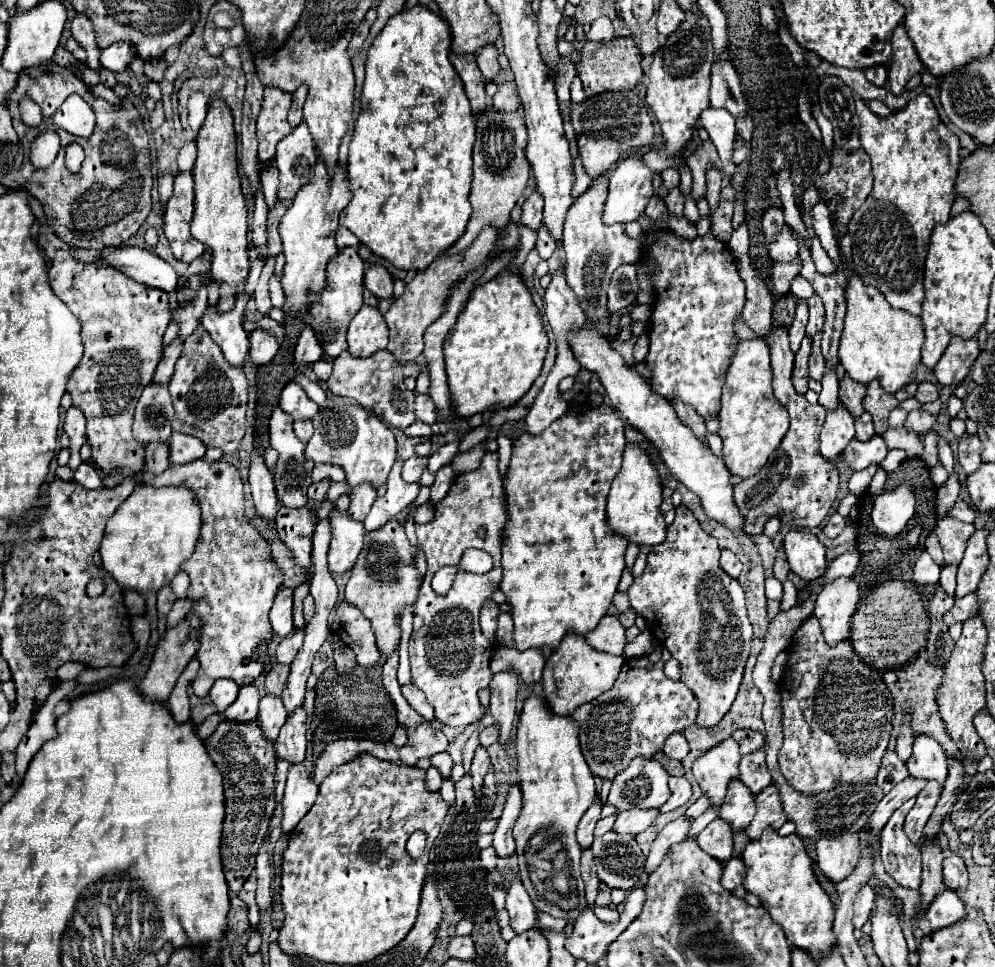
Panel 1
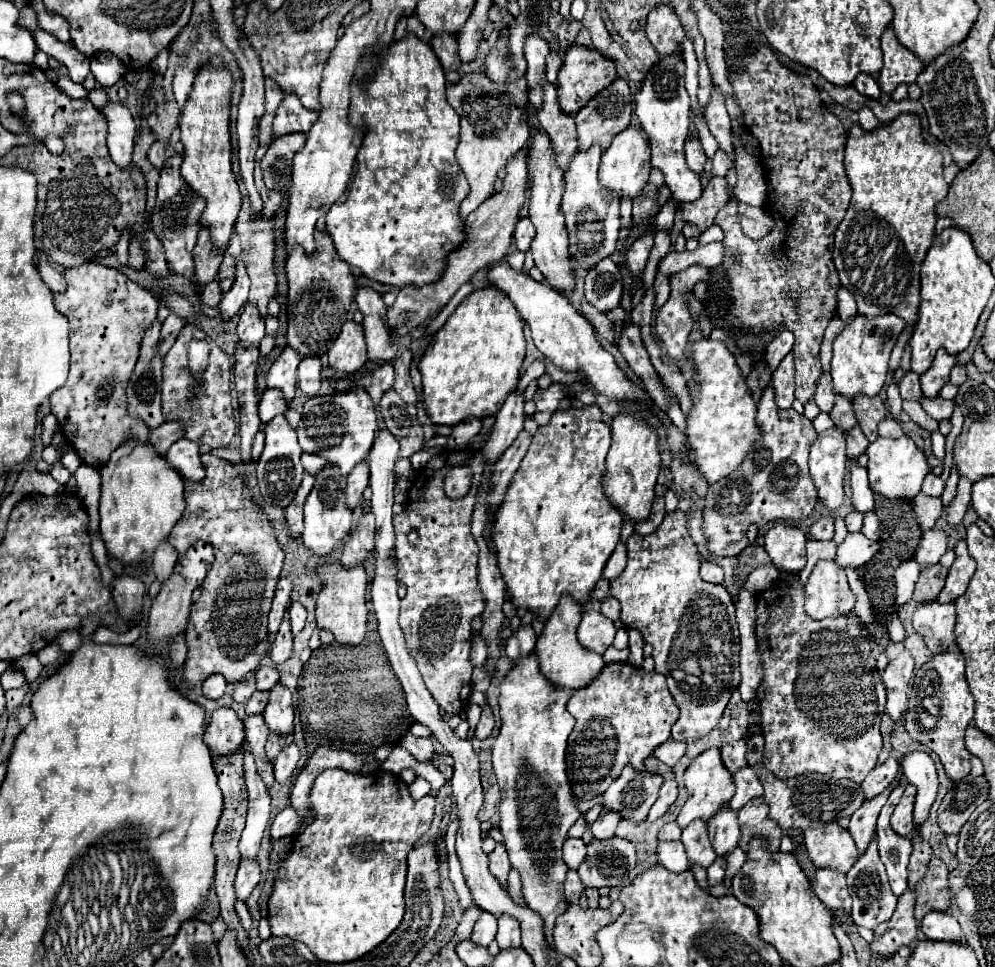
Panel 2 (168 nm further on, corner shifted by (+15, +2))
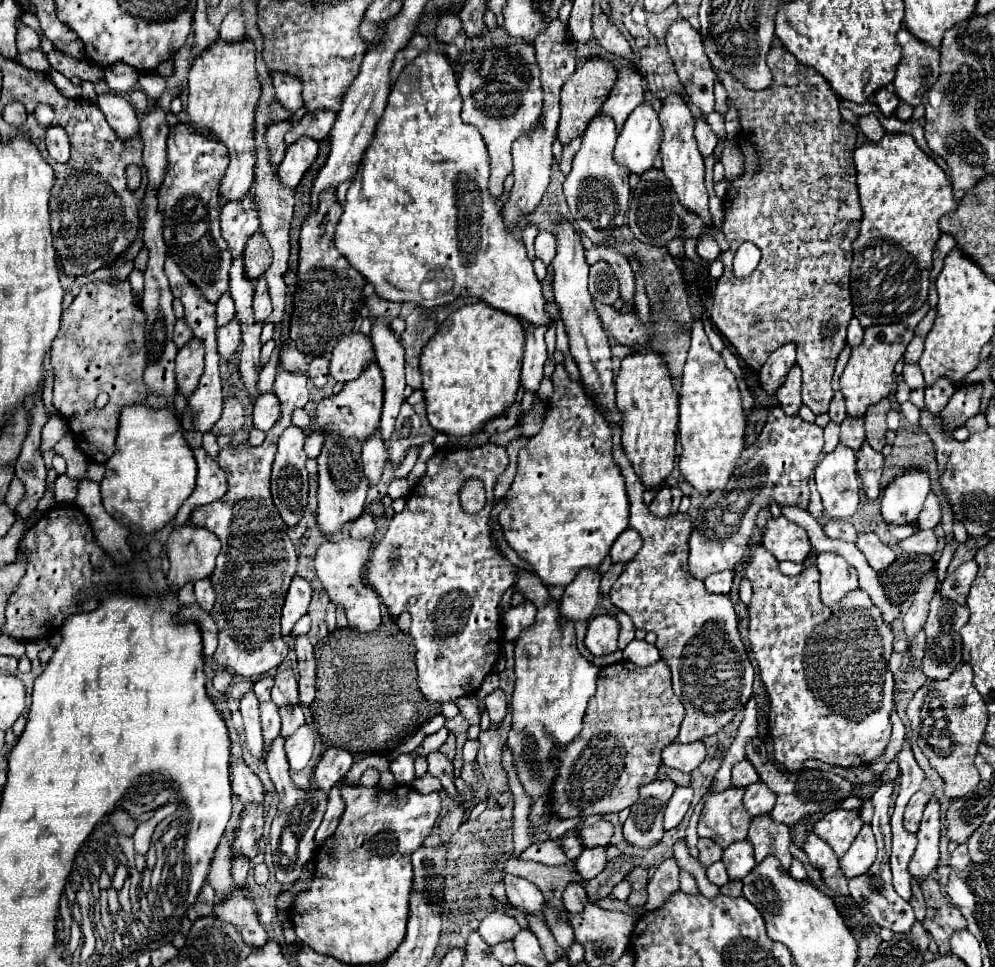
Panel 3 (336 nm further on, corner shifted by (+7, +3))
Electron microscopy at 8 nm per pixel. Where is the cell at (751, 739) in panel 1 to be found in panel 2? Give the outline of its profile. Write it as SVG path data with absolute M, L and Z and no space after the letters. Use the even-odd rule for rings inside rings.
M739 739L739 741L733 741L729 745L723 745L721 749L721 757L723 757L723 763L725 767L735 773L739 767L745 767L747 765L747 759L745 759L745 739Z

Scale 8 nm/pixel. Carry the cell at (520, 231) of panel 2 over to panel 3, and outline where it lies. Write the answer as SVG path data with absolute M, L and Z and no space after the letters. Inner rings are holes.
M541 230L535 238L535 252L537 252L537 258L543 260L545 266L549 266L553 262L553 256L557 254L557 238Z

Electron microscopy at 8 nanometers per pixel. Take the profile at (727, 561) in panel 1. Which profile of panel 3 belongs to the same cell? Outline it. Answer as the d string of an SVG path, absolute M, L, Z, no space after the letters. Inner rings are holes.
M733 570L717 572L717 574L705 578L705 588L711 594L729 594L731 584L733 584Z

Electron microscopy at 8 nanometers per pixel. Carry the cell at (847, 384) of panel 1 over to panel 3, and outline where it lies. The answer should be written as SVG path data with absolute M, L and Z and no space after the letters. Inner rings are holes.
M845 418L841 424L841 444L847 448L853 448L855 456L861 450L861 444L865 442L865 428L863 428L863 418Z

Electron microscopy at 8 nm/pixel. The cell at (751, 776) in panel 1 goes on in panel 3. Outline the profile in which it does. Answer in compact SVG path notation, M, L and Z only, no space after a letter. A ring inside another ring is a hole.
M757 782L757 784L751 784L749 788L745 788L743 804L751 816L761 816L761 814L769 814L773 810L775 796L763 782Z

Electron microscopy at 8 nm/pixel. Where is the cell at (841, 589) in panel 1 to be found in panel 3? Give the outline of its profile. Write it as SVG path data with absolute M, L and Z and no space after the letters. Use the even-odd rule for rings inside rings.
M835 552L817 554L821 572L821 600L825 606L837 604L845 594L857 588L857 570Z

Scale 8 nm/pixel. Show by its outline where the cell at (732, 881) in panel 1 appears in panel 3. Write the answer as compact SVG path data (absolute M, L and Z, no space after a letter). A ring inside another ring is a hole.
M715 862L713 866L709 866L709 868L707 868L707 878L709 878L709 882L713 882L713 884L717 884L717 886L727 884L729 878L727 878L727 872L725 872L723 862Z

